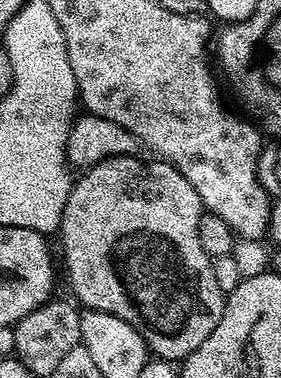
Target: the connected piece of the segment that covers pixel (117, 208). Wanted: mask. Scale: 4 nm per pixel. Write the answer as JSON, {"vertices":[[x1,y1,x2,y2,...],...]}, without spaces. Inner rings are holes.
{"vertices":[[126,153,103,158,73,181,58,231,58,239,64,245,68,282,81,307,110,312,126,320,150,340,150,346,160,353,157,355,167,355,164,354,167,350,183,355,214,332,218,320,222,320,226,295,218,288,212,259,202,248,202,240,198,240,198,220,202,213,198,192,170,163,143,162,132,157]]}

